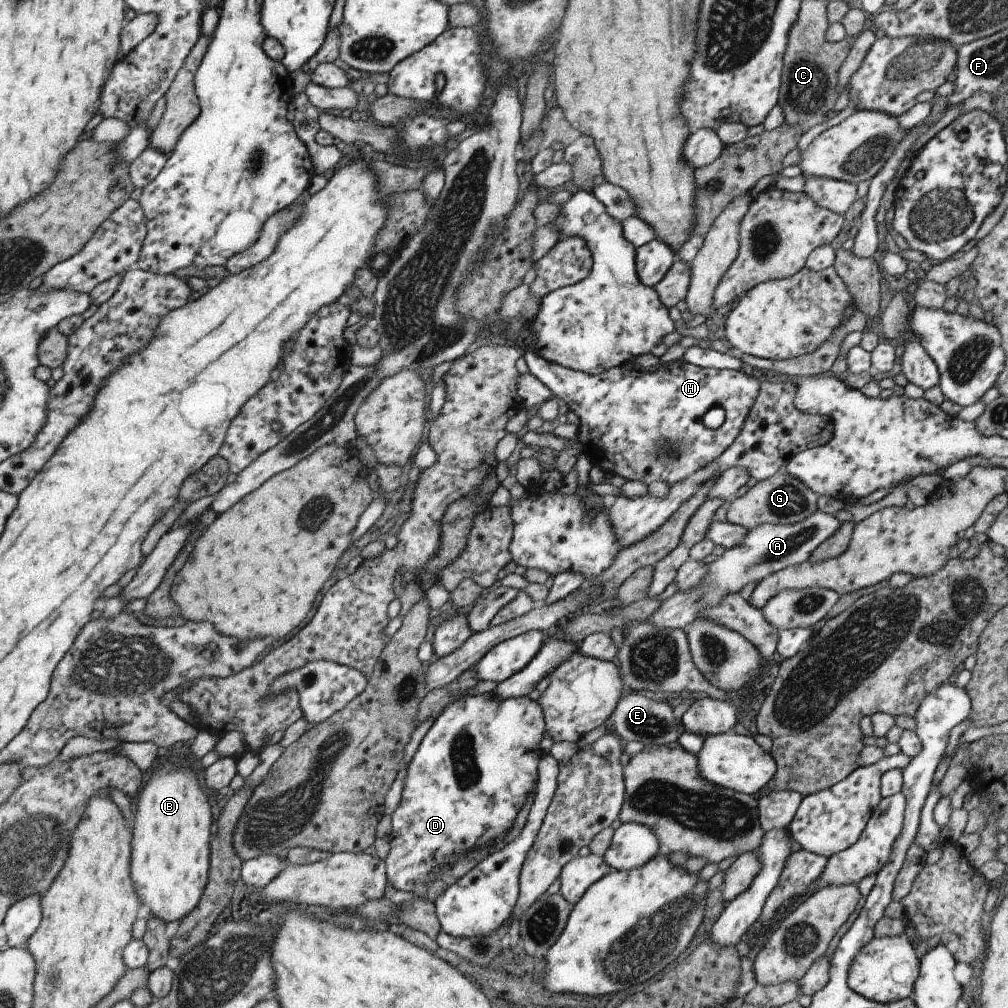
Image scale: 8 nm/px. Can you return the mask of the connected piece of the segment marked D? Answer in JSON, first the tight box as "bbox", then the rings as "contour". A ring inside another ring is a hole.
{"bbox":[384,691,543,903],"contour":[[[491,691],[466,695],[449,703],[434,718],[408,762],[399,804],[390,814],[391,848],[384,863],[386,877],[397,893],[432,903],[450,884],[494,852],[497,846],[492,848],[492,841],[504,837],[527,795],[534,792],[538,760],[543,755],[539,748],[543,732],[541,707],[527,695],[505,700],[496,699]],[[465,850],[467,854],[459,862],[445,863]]]}

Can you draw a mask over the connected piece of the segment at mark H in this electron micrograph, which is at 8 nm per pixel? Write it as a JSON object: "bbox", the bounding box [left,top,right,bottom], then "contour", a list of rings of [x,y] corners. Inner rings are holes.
{"bbox":[523,350,759,488],"contour":[[[524,350],[523,357],[528,371],[533,374],[541,384],[544,384],[551,391],[553,397],[563,400],[563,402],[568,406],[568,410],[574,412],[577,415],[577,418],[579,418],[576,434],[577,440],[581,443],[582,453],[587,457],[587,460],[589,460],[592,466],[596,466],[599,474],[610,473],[613,476],[621,476],[621,478],[625,478],[626,481],[641,482],[641,484],[646,484],[651,488],[674,485],[675,483],[686,479],[695,471],[707,466],[710,462],[713,462],[723,452],[723,450],[725,450],[733,440],[735,440],[737,434],[739,434],[745,417],[750,411],[751,405],[755,400],[759,388],[759,382],[757,379],[747,376],[741,370],[701,368],[683,361],[681,357],[674,358],[671,363],[663,363],[660,360],[656,360],[651,365],[651,368],[624,368],[623,366],[619,366],[610,368],[598,375],[588,375],[582,372],[575,372],[571,369],[562,367],[561,365],[547,362],[544,358],[537,356],[531,350]],[[714,406],[723,408],[724,412],[723,423],[715,430],[705,427],[701,421],[701,416],[703,416],[709,408],[713,408]]]}

